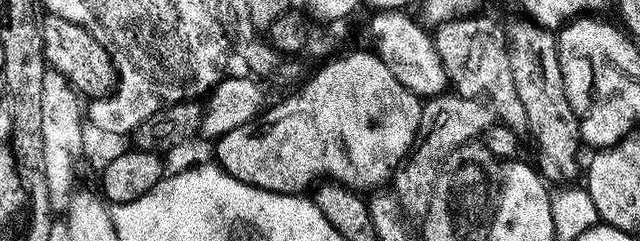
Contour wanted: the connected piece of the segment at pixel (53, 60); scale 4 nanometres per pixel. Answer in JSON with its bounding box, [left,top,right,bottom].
[40,16,118,99]

